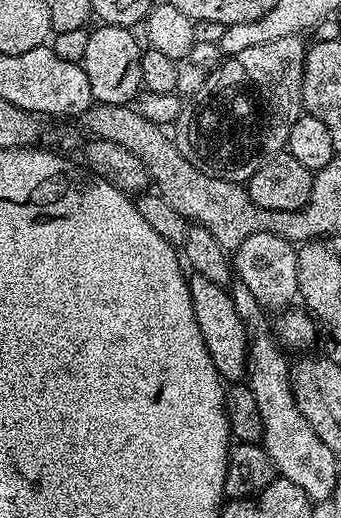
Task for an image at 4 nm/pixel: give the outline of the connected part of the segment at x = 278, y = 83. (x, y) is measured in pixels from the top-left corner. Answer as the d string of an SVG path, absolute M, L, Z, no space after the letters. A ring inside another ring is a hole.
M295 35L277 38L261 46L249 46L249 50L226 57L219 67L208 72L205 89L207 101L203 108L195 108L191 113L188 111L174 129L173 139L179 153L209 176L243 184L269 157L284 151L289 130L301 114L297 93L303 87L303 63L308 50L303 40L302 35Z

